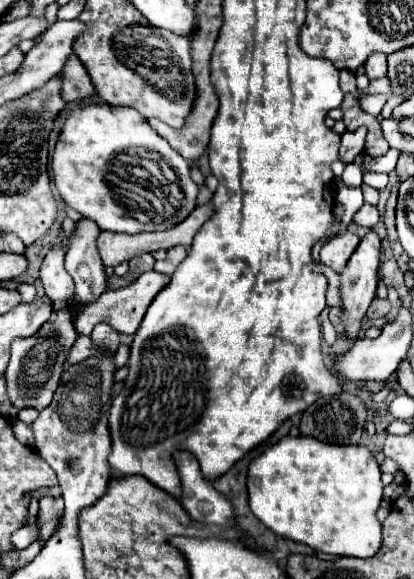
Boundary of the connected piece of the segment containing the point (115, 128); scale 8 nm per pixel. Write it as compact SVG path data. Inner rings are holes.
M88 104L74 110L60 134L52 156L54 184L62 200L98 224L100 230L138 234L138 232L160 232L174 228L182 222L194 208L198 186L190 176L190 167L185 159L161 136L154 132L146 118L142 118L134 108L118 108L110 104ZM132 148L146 148L157 152L169 163L178 176L178 192L170 200L168 186L162 186L156 178L144 180L144 172L134 172L126 168L122 154ZM184 176L184 180L182 180ZM190 198L190 202L186 202Z

